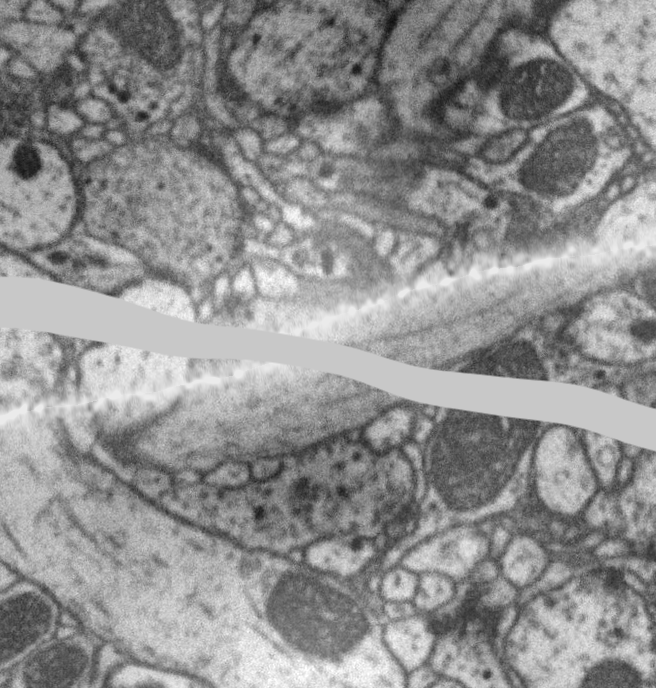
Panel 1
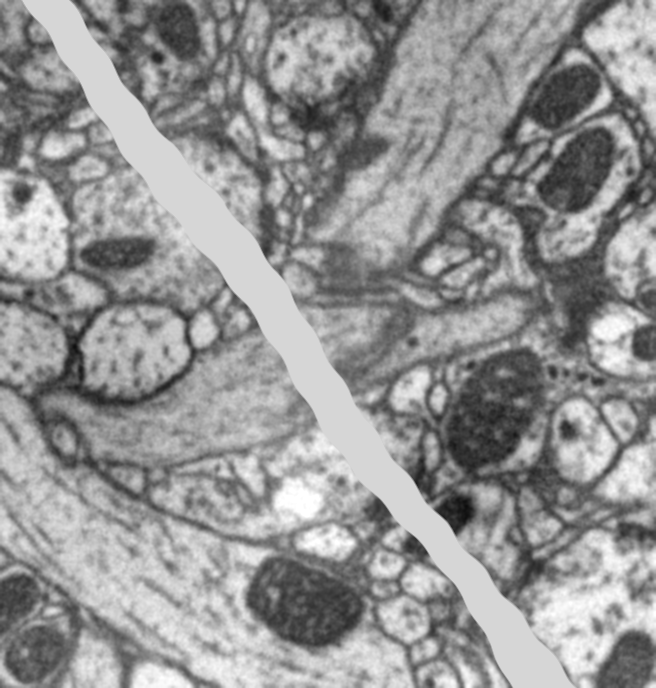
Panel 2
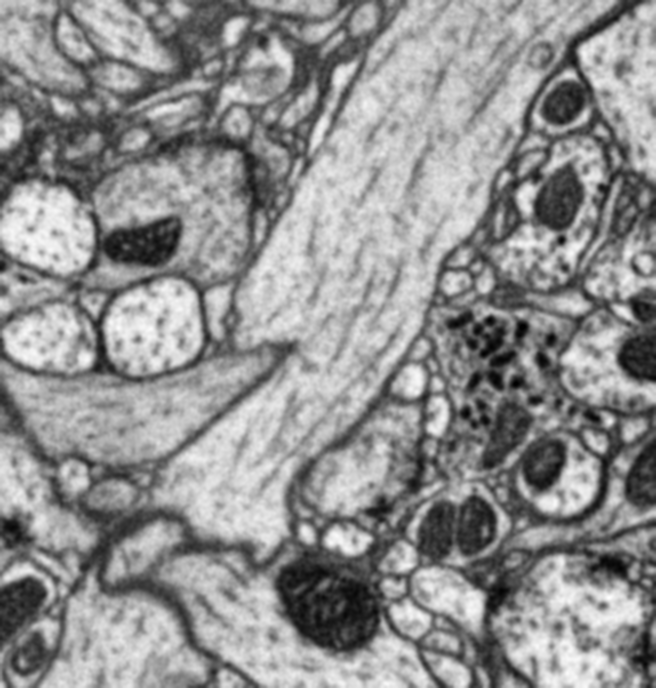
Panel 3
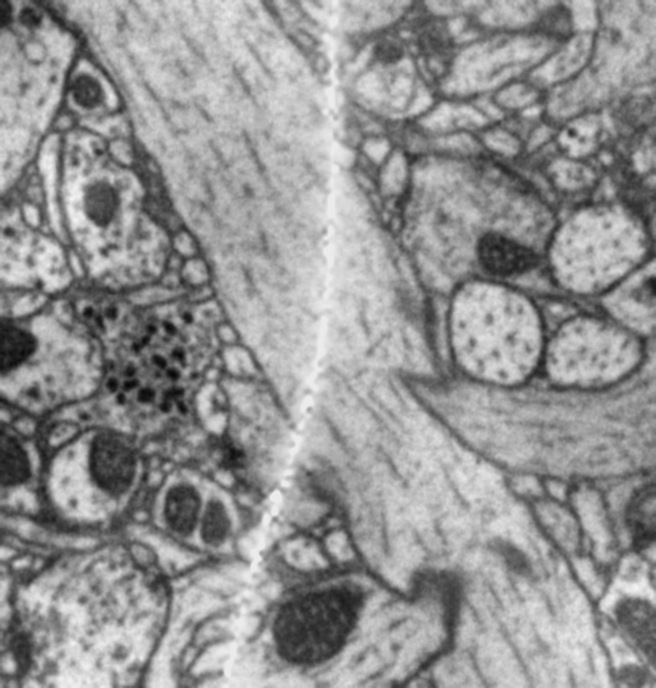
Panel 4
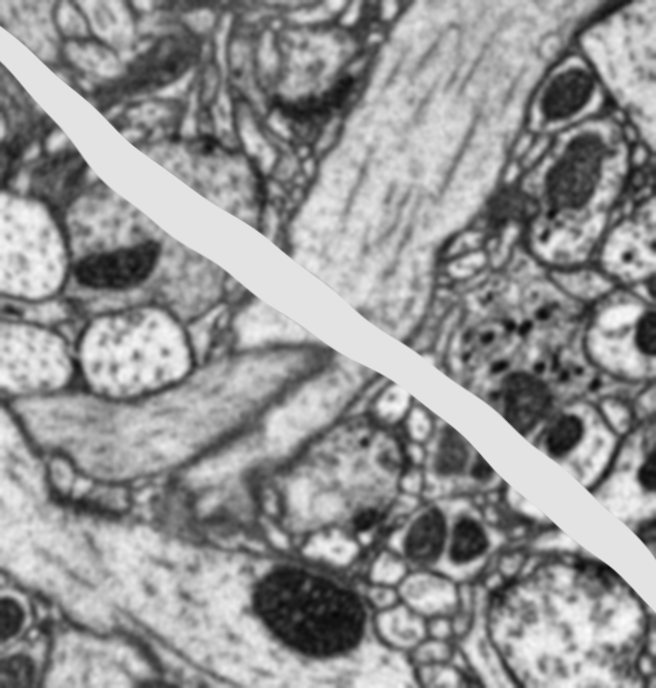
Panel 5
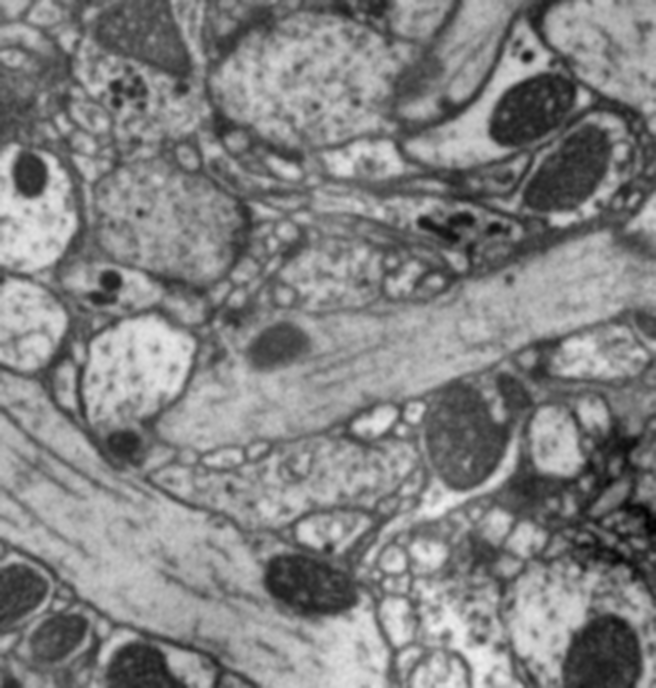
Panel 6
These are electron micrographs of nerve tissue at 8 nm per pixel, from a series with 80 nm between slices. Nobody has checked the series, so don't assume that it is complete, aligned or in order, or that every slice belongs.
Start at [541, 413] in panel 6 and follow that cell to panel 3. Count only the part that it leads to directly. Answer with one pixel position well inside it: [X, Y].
[561, 480]

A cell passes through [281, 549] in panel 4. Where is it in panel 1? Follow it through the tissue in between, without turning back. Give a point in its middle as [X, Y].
[343, 556]

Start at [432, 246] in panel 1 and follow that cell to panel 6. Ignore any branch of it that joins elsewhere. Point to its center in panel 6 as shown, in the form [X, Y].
[398, 286]

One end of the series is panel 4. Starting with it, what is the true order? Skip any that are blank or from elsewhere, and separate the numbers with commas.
4, 3, 5, 2, 1, 6

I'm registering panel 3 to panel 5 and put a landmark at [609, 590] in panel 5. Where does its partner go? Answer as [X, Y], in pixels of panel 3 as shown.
[619, 578]

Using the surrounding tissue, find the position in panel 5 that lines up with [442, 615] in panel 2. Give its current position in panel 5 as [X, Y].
[443, 618]

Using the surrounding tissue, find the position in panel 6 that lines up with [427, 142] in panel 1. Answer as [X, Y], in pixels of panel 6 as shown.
[431, 175]

